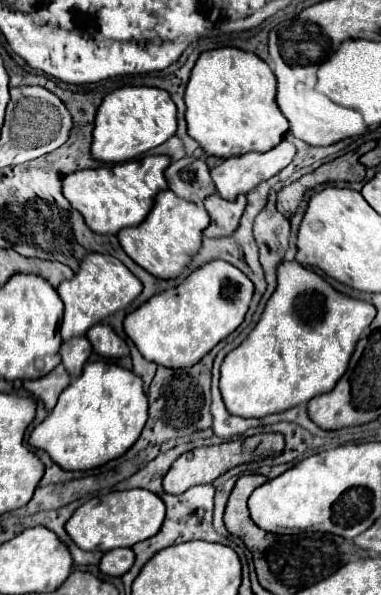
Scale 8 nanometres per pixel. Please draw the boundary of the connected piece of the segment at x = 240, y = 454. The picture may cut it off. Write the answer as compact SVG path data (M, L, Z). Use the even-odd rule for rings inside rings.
M258 433L254 437L248 439L236 439L236 441L228 441L222 445L212 445L212 447L198 447L192 449L184 455L180 455L170 471L164 477L164 491L170 495L180 495L184 491L188 491L194 485L200 483L212 483L216 477L224 475L228 469L240 465L240 463L248 463L248 461L256 461L258 457L266 457L270 453L282 453L284 451L284 437L280 433Z

